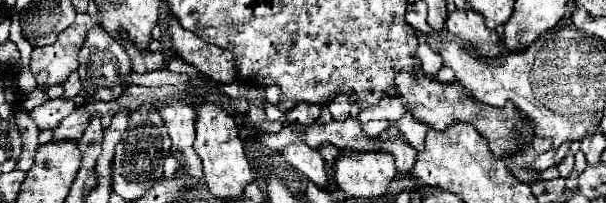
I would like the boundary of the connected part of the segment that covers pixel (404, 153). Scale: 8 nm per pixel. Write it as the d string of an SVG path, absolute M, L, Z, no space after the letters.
M387 140L383 144L383 150L385 152L391 152L395 156L395 162L397 162L397 170L401 174L409 174L413 164L415 164L415 158L417 158L417 150L413 146L409 146L405 140Z

